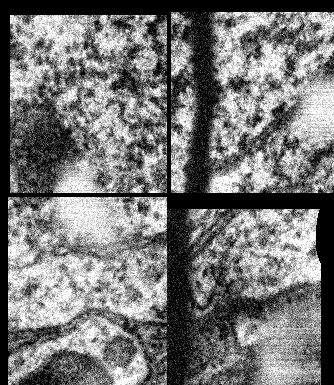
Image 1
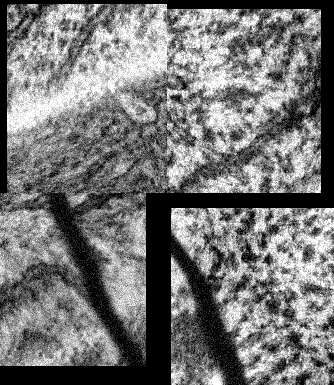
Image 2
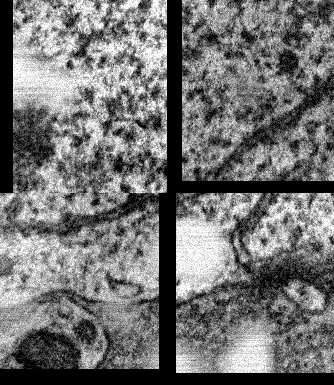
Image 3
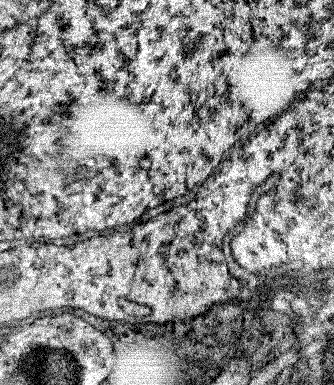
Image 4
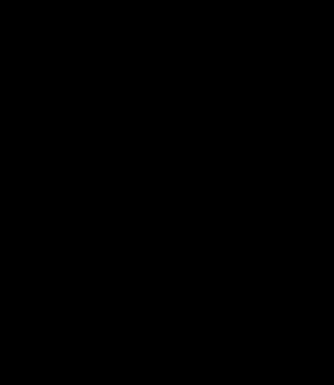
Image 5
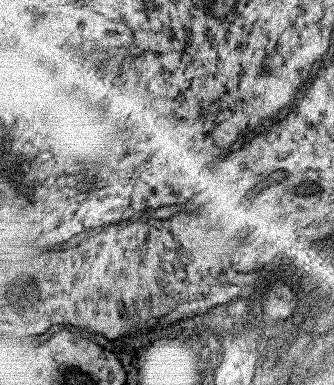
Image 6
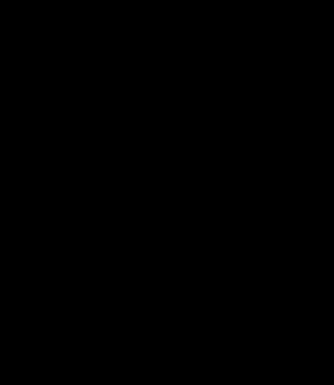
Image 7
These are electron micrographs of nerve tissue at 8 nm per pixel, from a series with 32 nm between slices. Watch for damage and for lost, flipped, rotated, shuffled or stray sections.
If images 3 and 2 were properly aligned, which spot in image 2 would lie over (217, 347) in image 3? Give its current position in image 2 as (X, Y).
(28, 177)

